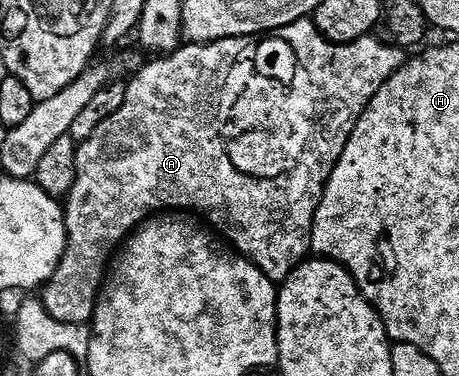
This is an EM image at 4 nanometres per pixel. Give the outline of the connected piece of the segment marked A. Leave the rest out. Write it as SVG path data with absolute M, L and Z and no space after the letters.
M272 32L255 37L227 37L221 41L207 43L184 43L176 52L157 56L149 65L142 66L137 71L136 78L127 82L126 97L122 107L106 118L89 138L79 142L76 146L76 182L63 202L64 226L68 242L54 275L42 286L42 294L44 293L42 302L46 312L62 323L88 325L96 310L96 298L100 296L100 287L104 283L105 272L118 246L137 225L141 225L143 221L161 211L191 211L199 215L231 248L241 253L246 259L250 259L273 283L285 281L293 269L305 260L309 252L316 204L320 202L320 197L324 194L324 185L330 179L346 147L356 118L372 102L377 88L396 74L406 60L405 50L397 49L395 45L388 45L376 35L351 41L348 45L336 45L333 41L327 41L325 45L318 43L314 49L318 53L316 57L318 65L322 63L318 69L326 71L326 79L330 81L324 85L326 89L324 99L328 99L324 101L324 105L322 101L320 105L318 101L314 103L312 101L314 97L310 97L310 91L316 85L312 85L312 75L306 73L302 67L302 55L298 53L298 47L296 45L288 47L286 43L280 43Z

